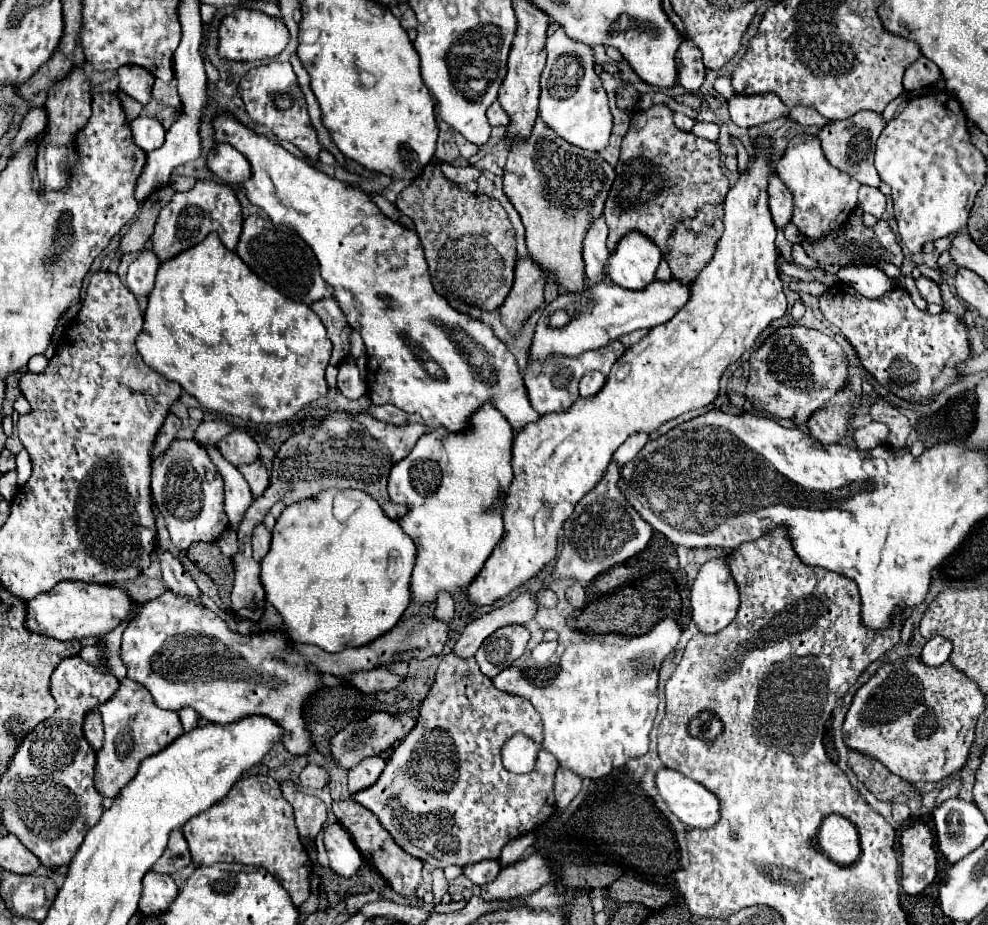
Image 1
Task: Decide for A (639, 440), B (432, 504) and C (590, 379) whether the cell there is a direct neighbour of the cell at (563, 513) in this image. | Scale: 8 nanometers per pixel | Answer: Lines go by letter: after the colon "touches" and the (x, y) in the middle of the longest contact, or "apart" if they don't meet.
A: touches (626, 440)
B: touches (502, 512)
C: touches (596, 392)

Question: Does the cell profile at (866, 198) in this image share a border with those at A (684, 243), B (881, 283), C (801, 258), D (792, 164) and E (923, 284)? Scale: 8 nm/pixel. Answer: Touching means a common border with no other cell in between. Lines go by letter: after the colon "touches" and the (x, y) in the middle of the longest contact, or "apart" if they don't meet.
A: apart
B: apart
C: apart
D: touches (857, 196)
E: apart

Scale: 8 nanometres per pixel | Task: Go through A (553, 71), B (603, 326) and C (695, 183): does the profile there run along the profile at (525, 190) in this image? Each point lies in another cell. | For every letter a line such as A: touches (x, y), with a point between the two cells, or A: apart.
A: touches (565, 140)
B: touches (574, 293)
C: touches (610, 190)

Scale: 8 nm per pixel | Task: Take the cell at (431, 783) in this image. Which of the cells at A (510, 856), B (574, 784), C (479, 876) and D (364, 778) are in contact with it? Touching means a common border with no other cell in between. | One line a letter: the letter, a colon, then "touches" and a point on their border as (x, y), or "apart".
A: touches (514, 840)
B: touches (553, 788)
C: touches (480, 861)
D: touches (375, 781)

